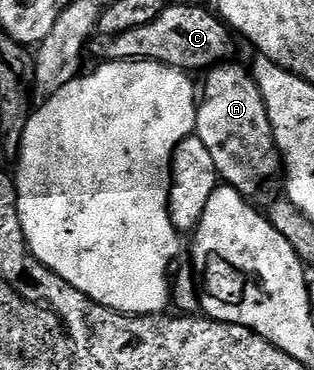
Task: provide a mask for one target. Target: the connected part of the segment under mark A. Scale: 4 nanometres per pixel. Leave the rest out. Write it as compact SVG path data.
M224 62L206 73L201 90L194 135L207 146L218 177L247 198L257 193L264 178L271 178L281 168L280 155L273 145L271 124L264 100L252 76L239 62Z

